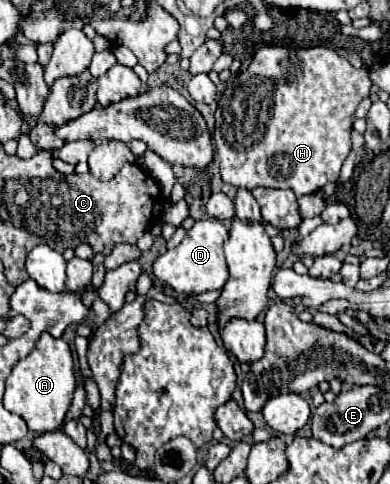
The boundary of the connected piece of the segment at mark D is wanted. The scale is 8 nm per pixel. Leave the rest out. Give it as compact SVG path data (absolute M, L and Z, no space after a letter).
M218 219L196 221L178 247L168 249L166 253L162 253L160 257L154 259L152 275L162 285L166 285L182 295L222 289L224 283L228 281L228 265L224 261L224 251L222 251L226 237L228 237L228 229Z

